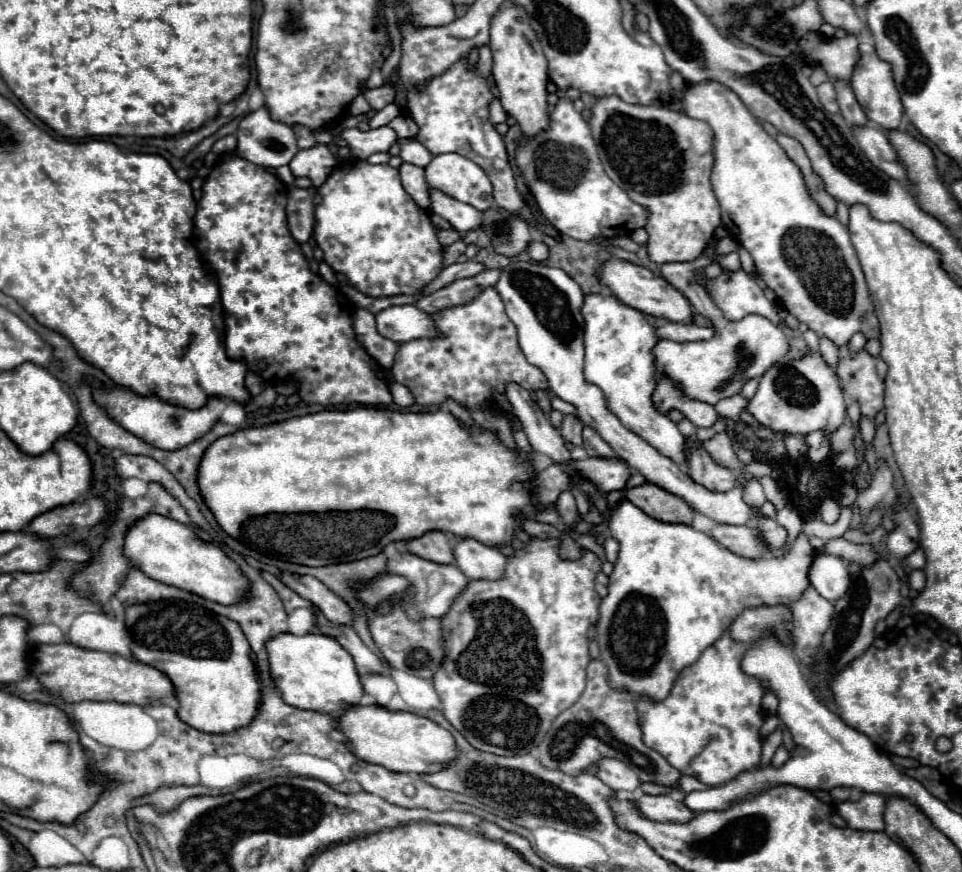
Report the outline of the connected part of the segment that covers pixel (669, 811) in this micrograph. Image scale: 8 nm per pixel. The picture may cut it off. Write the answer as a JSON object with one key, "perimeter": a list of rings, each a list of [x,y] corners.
{"perimeter":[[[643,794],[633,800],[635,808],[639,810],[641,816],[657,822],[687,822],[693,818],[693,812],[683,806],[683,802],[675,800],[673,796],[649,796]]]}

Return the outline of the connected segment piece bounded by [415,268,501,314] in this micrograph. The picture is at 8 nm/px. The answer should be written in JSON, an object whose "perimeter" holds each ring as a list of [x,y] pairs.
{"perimeter":[[[485,270],[483,274],[479,274],[479,278],[463,278],[463,280],[455,280],[453,284],[423,296],[415,306],[427,314],[451,308],[451,306],[459,306],[463,302],[469,302],[471,298],[475,298],[483,288],[487,286],[495,286],[497,280],[501,276],[501,270]]]}

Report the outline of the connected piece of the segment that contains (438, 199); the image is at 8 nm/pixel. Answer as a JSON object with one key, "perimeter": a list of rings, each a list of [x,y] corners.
{"perimeter":[[[429,190],[429,192],[431,192],[431,212],[445,218],[459,234],[467,234],[471,230],[481,228],[483,216],[473,206],[463,204],[439,190]]]}

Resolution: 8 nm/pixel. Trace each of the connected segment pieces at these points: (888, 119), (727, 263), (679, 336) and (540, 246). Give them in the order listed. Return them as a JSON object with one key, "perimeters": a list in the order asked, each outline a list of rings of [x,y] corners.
{"perimeters":[[[[861,44],[859,54],[861,54],[861,58],[859,58],[855,72],[851,76],[851,88],[855,92],[855,98],[861,104],[863,112],[867,114],[869,122],[879,126],[881,130],[897,130],[899,122],[901,122],[903,106],[901,106],[899,92],[897,92],[893,76],[891,76],[891,66],[877,58],[875,48],[871,44]]],[[[731,252],[731,254],[727,254],[727,256],[717,256],[715,260],[719,260],[725,270],[737,270],[737,268],[741,268],[739,254],[737,254],[737,252]]],[[[667,322],[663,326],[653,326],[659,340],[669,338],[675,342],[695,342],[695,340],[709,340],[713,338],[713,327],[701,327],[695,324],[675,324]]],[[[529,242],[527,254],[529,254],[533,260],[543,262],[543,260],[549,256],[549,250],[547,250],[547,246],[545,246],[543,242]]]]}

